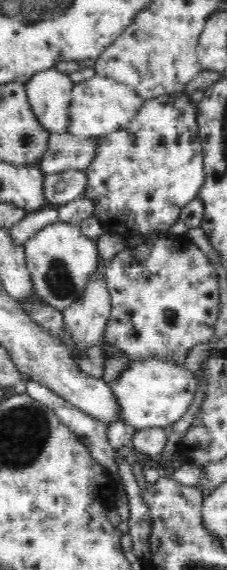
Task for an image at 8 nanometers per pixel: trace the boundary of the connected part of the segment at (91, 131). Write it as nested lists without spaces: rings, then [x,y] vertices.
[[[96,73],[88,80],[73,83],[69,133],[79,137],[100,138],[124,129],[144,104],[134,89]]]

